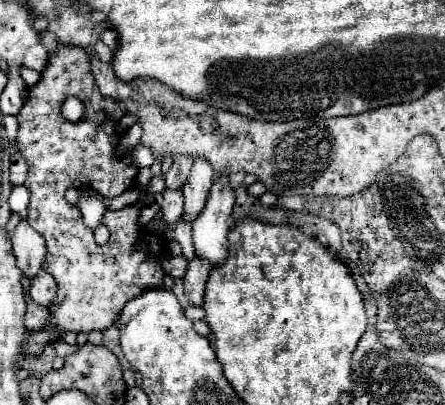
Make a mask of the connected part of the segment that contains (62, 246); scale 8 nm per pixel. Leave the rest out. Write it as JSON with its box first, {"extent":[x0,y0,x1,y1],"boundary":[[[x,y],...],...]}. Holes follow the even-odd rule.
{"extent":[17,43,165,357],"boundary":[[[57,43],[57,51],[49,53],[39,83],[27,91],[29,95],[17,115],[17,151],[29,163],[25,179],[25,187],[31,193],[27,221],[45,239],[47,255],[43,265],[57,281],[57,295],[47,307],[51,311],[47,329],[29,331],[23,339],[23,355],[37,357],[45,345],[61,339],[69,331],[89,333],[109,329],[119,319],[125,301],[141,295],[145,289],[165,287],[165,271],[157,259],[157,255],[165,251],[159,239],[139,225],[139,203],[127,205],[119,211],[107,209],[101,223],[109,227],[111,237],[105,245],[97,245],[93,229],[85,227],[79,207],[65,199],[67,189],[77,189],[87,183],[91,183],[91,189],[99,191],[99,195],[109,199],[117,197],[133,187],[139,173],[133,153],[115,151],[121,139],[117,123],[127,113],[125,105],[99,93],[91,73],[89,55],[81,47]],[[69,97],[77,97],[85,105],[83,119],[67,121],[61,115],[61,105]],[[89,257],[93,257],[91,263],[87,261]]]}

